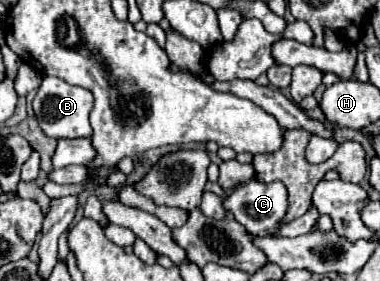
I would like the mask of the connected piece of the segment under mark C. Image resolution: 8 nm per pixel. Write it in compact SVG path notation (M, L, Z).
M250 180L224 196L222 204L248 232L266 236L282 224L286 212L286 188L282 182L264 184Z

